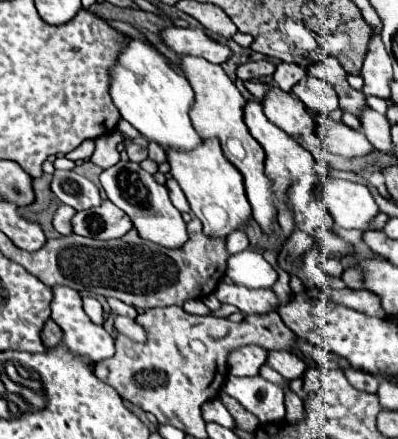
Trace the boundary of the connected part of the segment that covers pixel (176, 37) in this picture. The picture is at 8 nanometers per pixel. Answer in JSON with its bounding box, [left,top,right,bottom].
[159,26,232,64]

